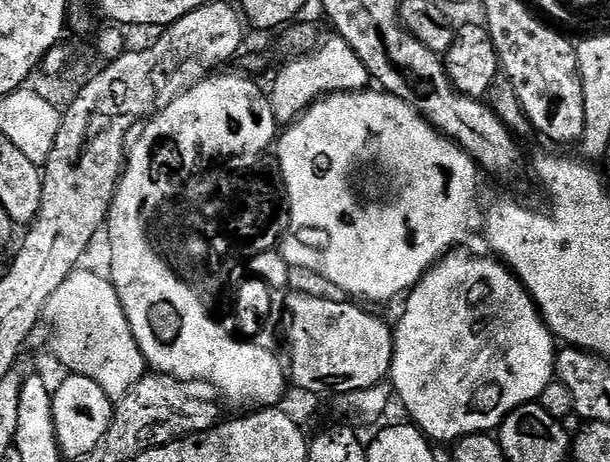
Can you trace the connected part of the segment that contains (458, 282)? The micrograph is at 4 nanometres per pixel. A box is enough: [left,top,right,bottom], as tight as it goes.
[389,250,556,446]

